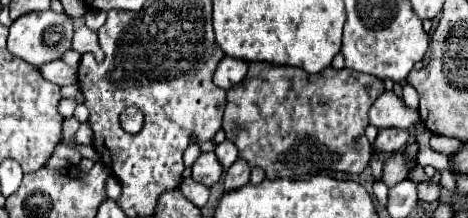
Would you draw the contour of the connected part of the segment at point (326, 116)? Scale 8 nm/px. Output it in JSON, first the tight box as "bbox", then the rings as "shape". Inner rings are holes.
{"bbox":[223,63,383,179],"shape":[[[249,63],[249,75],[245,83],[239,83],[227,91],[223,131],[227,133],[227,139],[235,143],[235,147],[239,149],[239,157],[245,159],[249,167],[261,167],[267,179],[311,175],[321,171],[361,173],[369,165],[371,157],[371,147],[365,137],[365,127],[369,125],[367,111],[381,93],[383,93],[383,81],[379,77],[349,69],[335,71],[333,67],[327,67],[317,75],[309,75],[299,67]],[[317,143],[325,145],[331,153],[317,153]]]}

